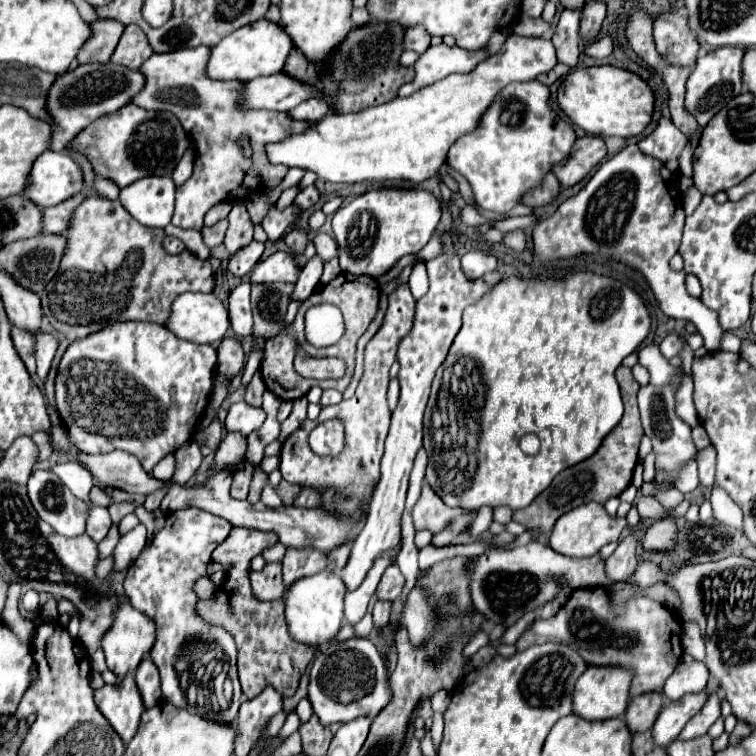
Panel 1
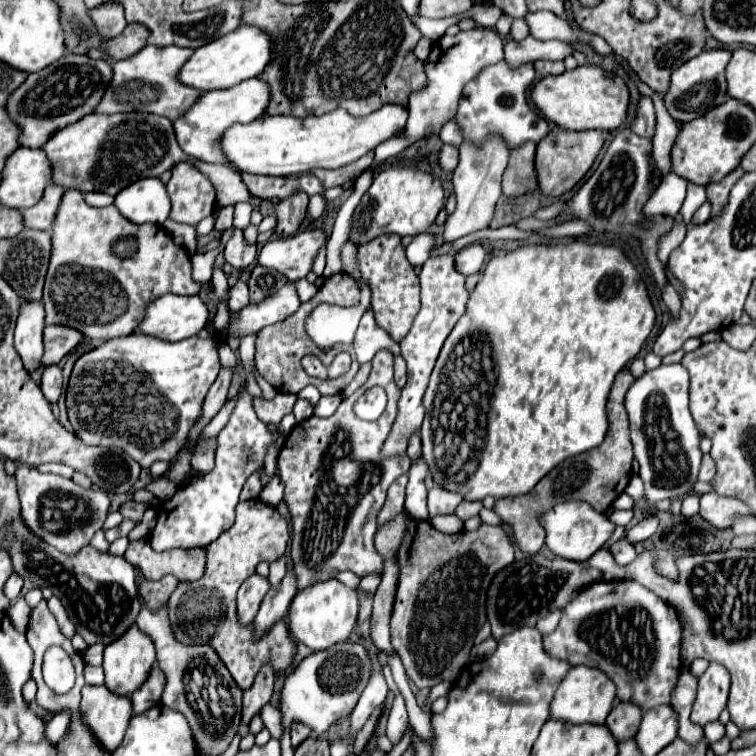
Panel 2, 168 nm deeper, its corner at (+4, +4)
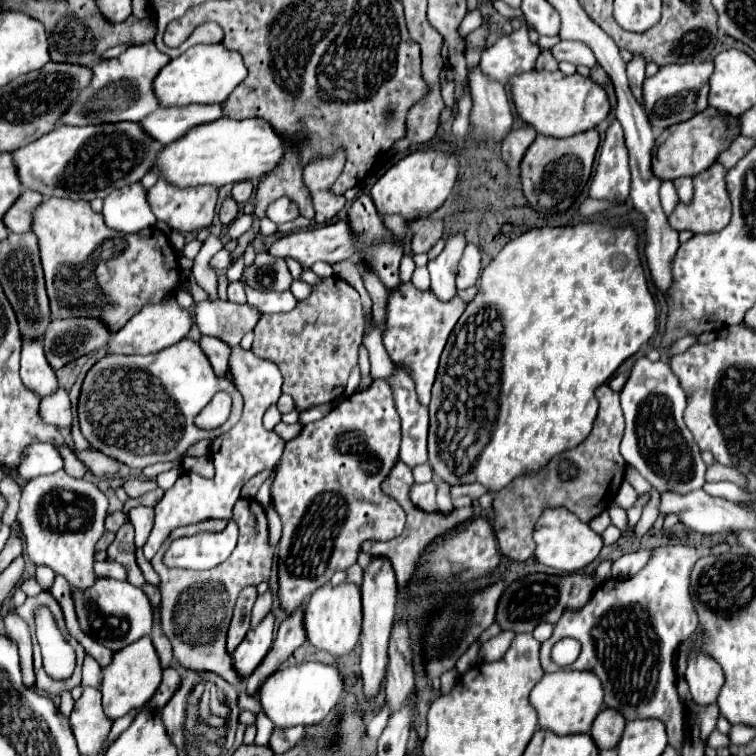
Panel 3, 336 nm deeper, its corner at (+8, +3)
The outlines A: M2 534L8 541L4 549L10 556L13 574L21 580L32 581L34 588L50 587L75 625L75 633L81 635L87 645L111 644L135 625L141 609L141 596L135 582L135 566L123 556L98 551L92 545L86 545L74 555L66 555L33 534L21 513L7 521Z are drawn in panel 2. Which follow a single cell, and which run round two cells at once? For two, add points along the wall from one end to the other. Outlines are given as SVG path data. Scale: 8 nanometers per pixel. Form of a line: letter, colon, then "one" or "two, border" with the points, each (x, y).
A: one

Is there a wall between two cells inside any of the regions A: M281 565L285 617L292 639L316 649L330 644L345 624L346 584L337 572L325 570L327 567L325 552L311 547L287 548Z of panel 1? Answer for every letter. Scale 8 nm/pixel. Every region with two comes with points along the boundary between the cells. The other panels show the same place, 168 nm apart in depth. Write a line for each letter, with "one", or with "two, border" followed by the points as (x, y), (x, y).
A: two, border (324, 570), (298, 579), (287, 592)

